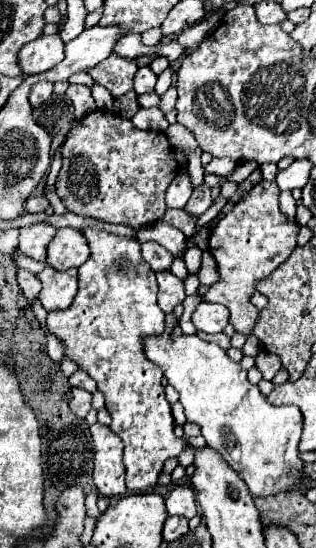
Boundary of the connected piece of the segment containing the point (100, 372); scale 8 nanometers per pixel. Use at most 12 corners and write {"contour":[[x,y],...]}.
{"contour":[[137,238],[91,258],[47,330],[105,394],[127,490],[189,448],[141,338],[163,332]]}

